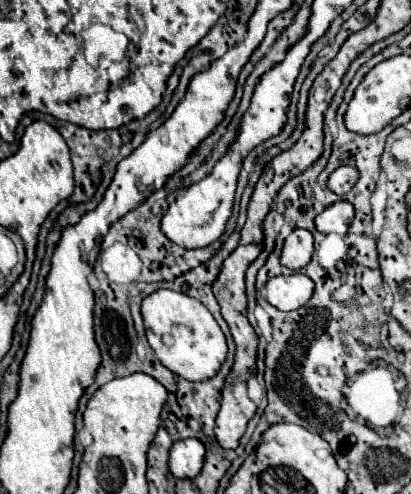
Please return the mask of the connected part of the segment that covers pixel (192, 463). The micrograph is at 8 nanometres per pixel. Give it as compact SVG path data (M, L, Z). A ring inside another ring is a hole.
M197 438L179 440L171 448L169 468L175 478L195 478L205 464L205 446Z

